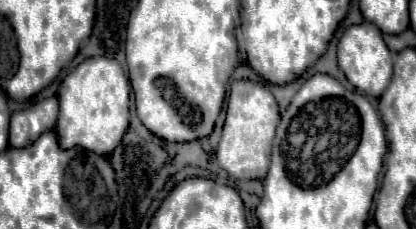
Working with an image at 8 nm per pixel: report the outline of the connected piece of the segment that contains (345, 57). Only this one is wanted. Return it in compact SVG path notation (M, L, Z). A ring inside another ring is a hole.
M370 22L350 26L338 42L338 66L354 88L378 98L392 78L392 54L382 40L382 32Z

